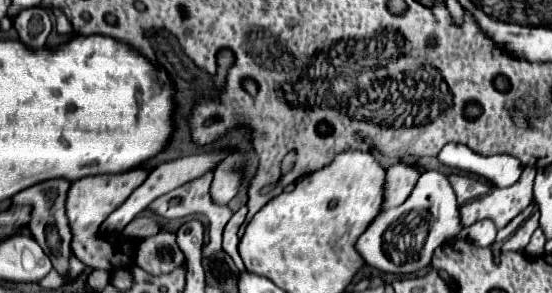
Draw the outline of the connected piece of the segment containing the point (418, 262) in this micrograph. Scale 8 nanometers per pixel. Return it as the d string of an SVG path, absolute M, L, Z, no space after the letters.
M437 170L423 172L405 204L383 210L381 214L359 238L357 250L369 266L391 274L413 274L429 266L435 248L441 246L445 240L455 238L463 230L455 192L447 176Z

